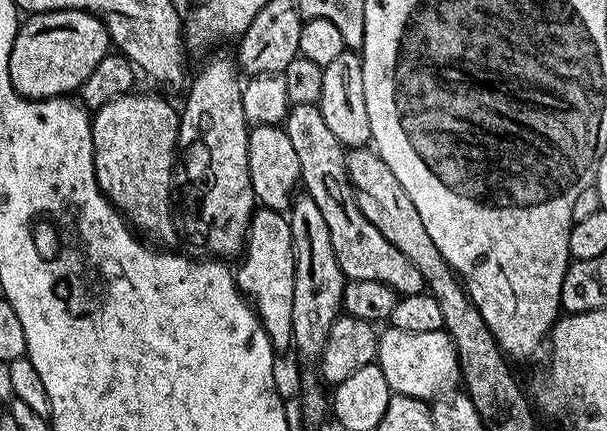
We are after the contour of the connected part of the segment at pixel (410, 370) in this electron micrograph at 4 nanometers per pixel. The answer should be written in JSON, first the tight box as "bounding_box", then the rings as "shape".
{"bounding_box":[377,326,462,401],"shape":[[[387,326],[378,337],[377,365],[384,372],[391,392],[427,401],[455,390],[459,386],[462,373],[458,366],[454,343],[444,330],[432,333],[408,333]]]}

